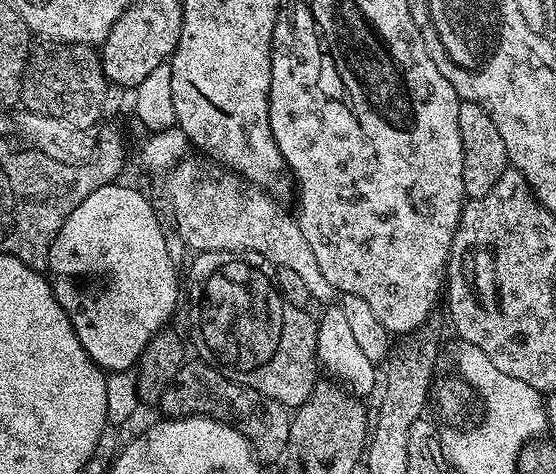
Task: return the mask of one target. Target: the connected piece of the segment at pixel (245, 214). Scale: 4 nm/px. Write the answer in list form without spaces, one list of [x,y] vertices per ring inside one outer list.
[[[207,157],[192,158],[181,159],[175,167],[165,174],[168,176],[164,179],[164,195],[168,198],[172,219],[177,223],[177,233],[193,247],[193,252],[249,251],[250,253],[258,253],[277,268],[285,267],[291,272],[298,273],[298,276],[302,277],[303,284],[309,290],[311,298],[316,303],[318,301],[320,305],[331,304],[337,298],[338,292],[336,288],[330,285],[330,281],[326,281],[317,259],[314,258],[314,249],[310,249],[310,244],[306,241],[306,236],[302,234],[300,226],[296,224],[295,218],[289,212],[287,215],[276,204],[279,202],[263,187],[259,187],[257,183],[243,179],[236,172],[229,171],[221,163],[214,163]]]

